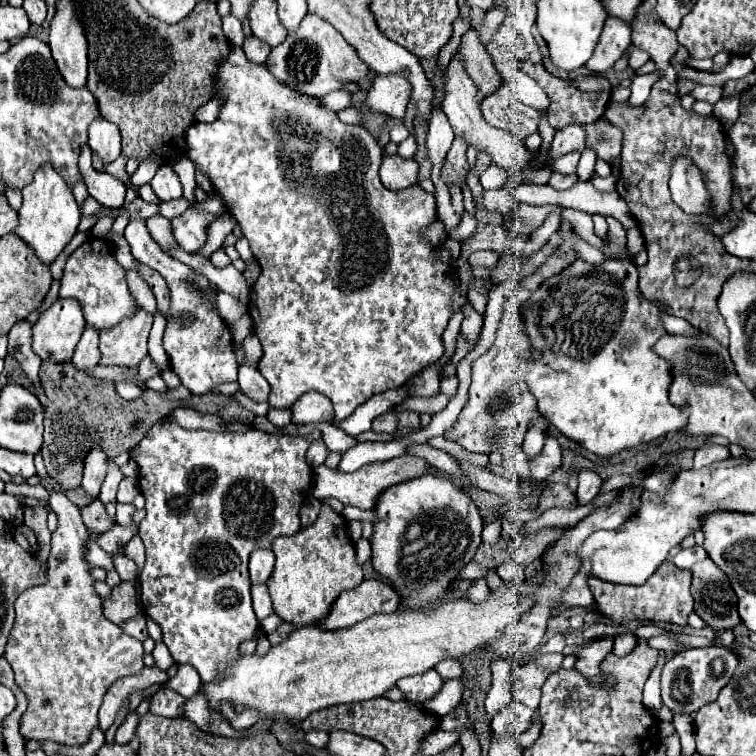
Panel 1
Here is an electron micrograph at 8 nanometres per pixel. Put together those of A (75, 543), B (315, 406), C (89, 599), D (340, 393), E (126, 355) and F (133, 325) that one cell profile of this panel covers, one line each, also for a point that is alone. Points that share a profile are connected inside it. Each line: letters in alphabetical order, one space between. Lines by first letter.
A C
B
D
E F

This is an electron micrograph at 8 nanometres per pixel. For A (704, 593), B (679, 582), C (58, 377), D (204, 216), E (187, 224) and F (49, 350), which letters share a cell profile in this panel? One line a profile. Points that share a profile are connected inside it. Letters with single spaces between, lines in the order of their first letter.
A
B
C
D E
F

